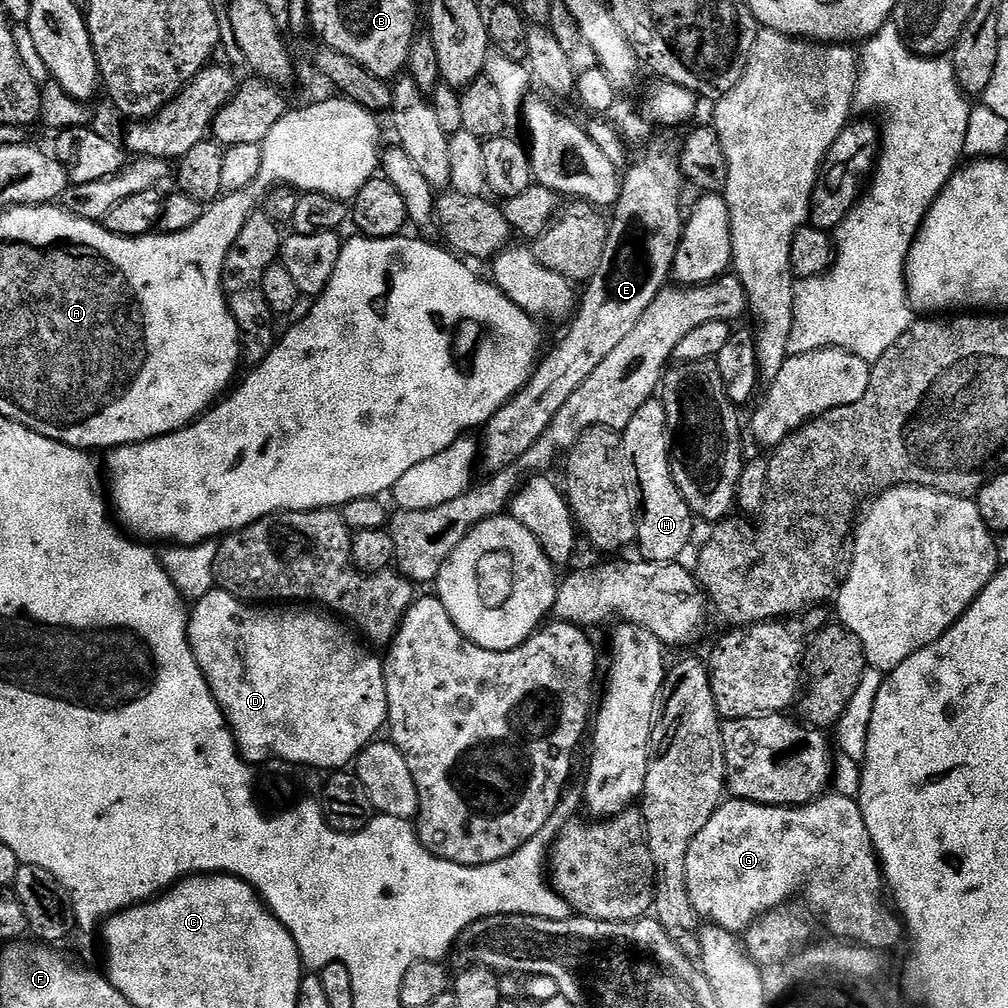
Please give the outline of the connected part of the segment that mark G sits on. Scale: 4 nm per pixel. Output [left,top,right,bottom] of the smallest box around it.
[686,794,905,950]

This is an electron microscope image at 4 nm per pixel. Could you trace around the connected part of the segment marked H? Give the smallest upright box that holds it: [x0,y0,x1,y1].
[622,398,694,562]

